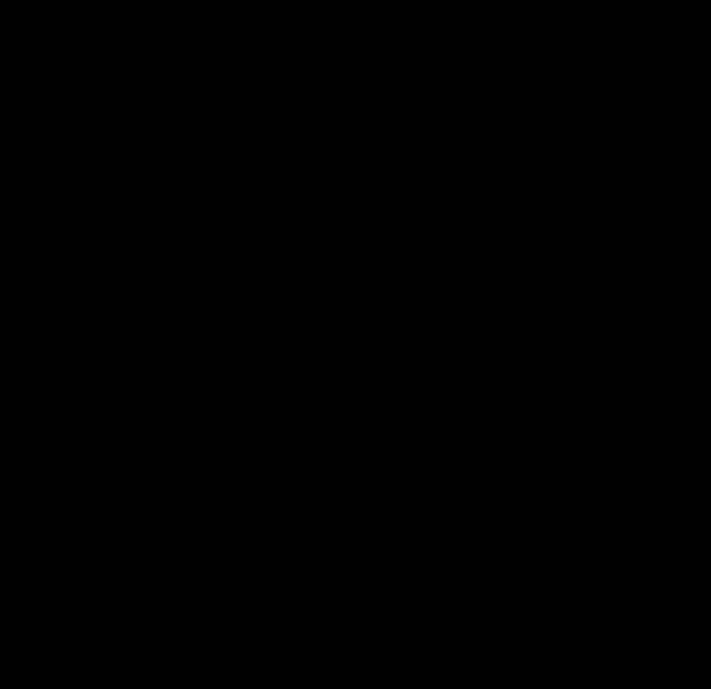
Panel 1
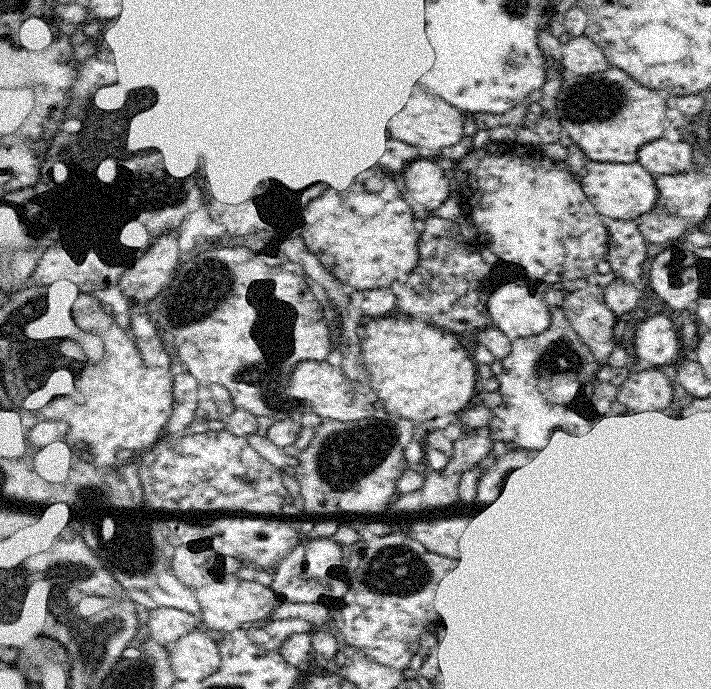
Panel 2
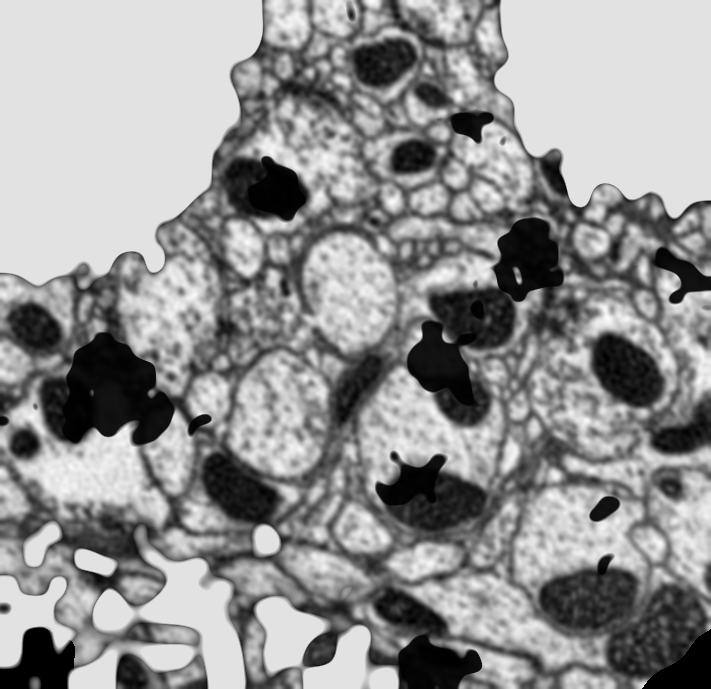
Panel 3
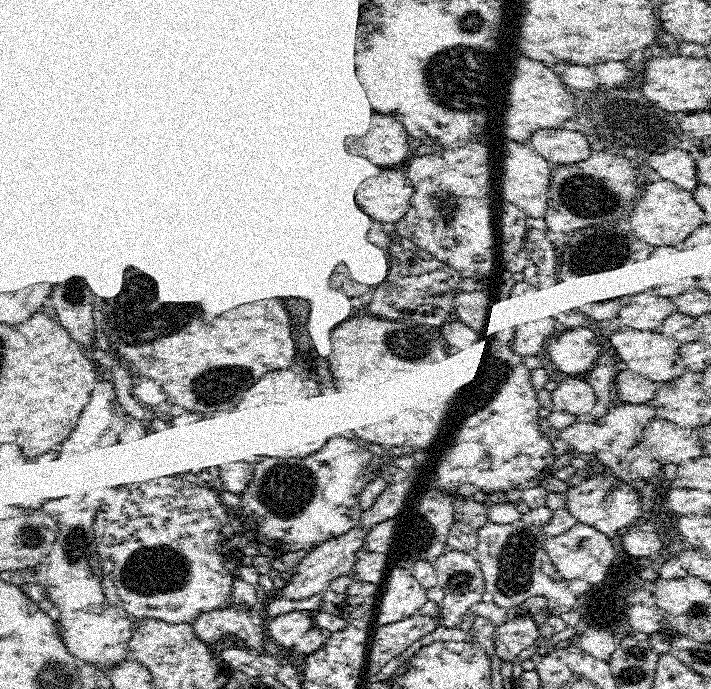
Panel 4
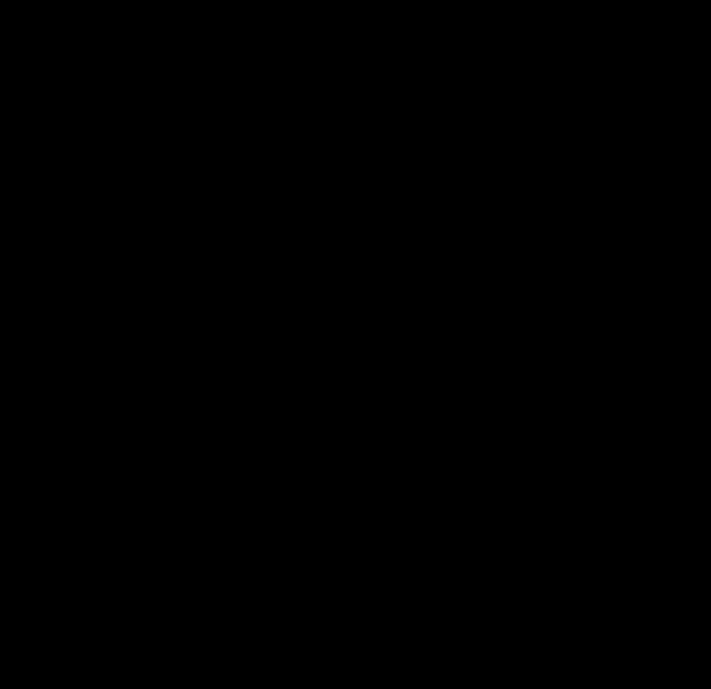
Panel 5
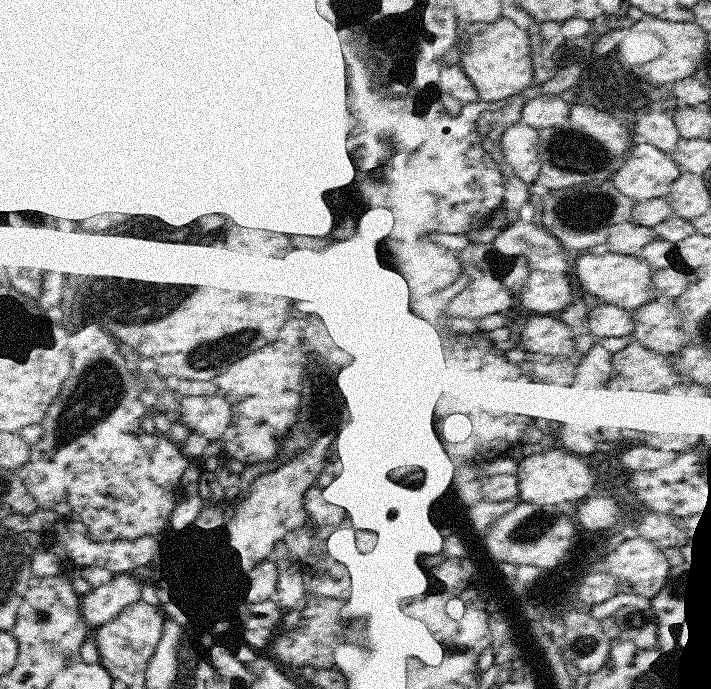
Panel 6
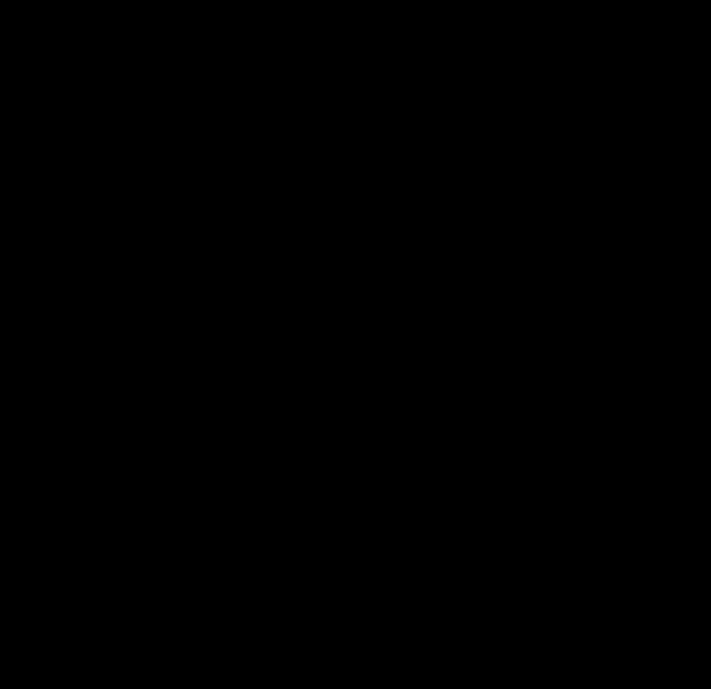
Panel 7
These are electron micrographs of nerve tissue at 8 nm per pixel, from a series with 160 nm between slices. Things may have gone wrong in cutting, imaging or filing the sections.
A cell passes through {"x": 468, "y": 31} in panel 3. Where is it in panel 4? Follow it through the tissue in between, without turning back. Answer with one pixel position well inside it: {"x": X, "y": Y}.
{"x": 510, "y": 639}

